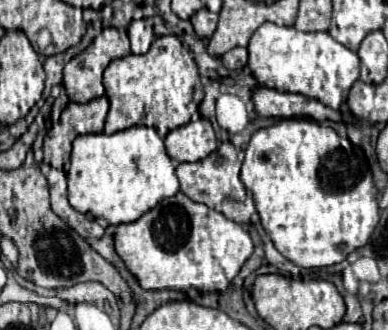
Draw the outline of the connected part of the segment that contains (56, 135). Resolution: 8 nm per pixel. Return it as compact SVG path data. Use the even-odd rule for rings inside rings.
M106 96L86 104L70 102L44 138L44 162L58 169L63 168L70 158L74 139L80 134L100 134L108 110Z

